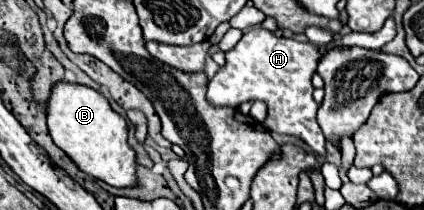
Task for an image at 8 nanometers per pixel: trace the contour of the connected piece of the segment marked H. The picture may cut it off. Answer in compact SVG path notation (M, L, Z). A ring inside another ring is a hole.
M390 17L380 31L368 33L348 33L338 39L334 39L328 47L316 47L312 43L300 43L296 39L278 37L262 27L254 27L242 35L238 45L226 53L226 65L220 67L220 71L214 75L214 79L208 85L208 101L218 107L238 107L244 101L264 101L268 105L268 119L266 127L274 133L284 135L296 135L302 141L308 143L308 147L324 155L324 133L318 127L316 111L318 103L312 99L312 75L316 73L318 61L322 55L332 47L364 47L378 51L382 45L392 41L396 35L394 19Z

